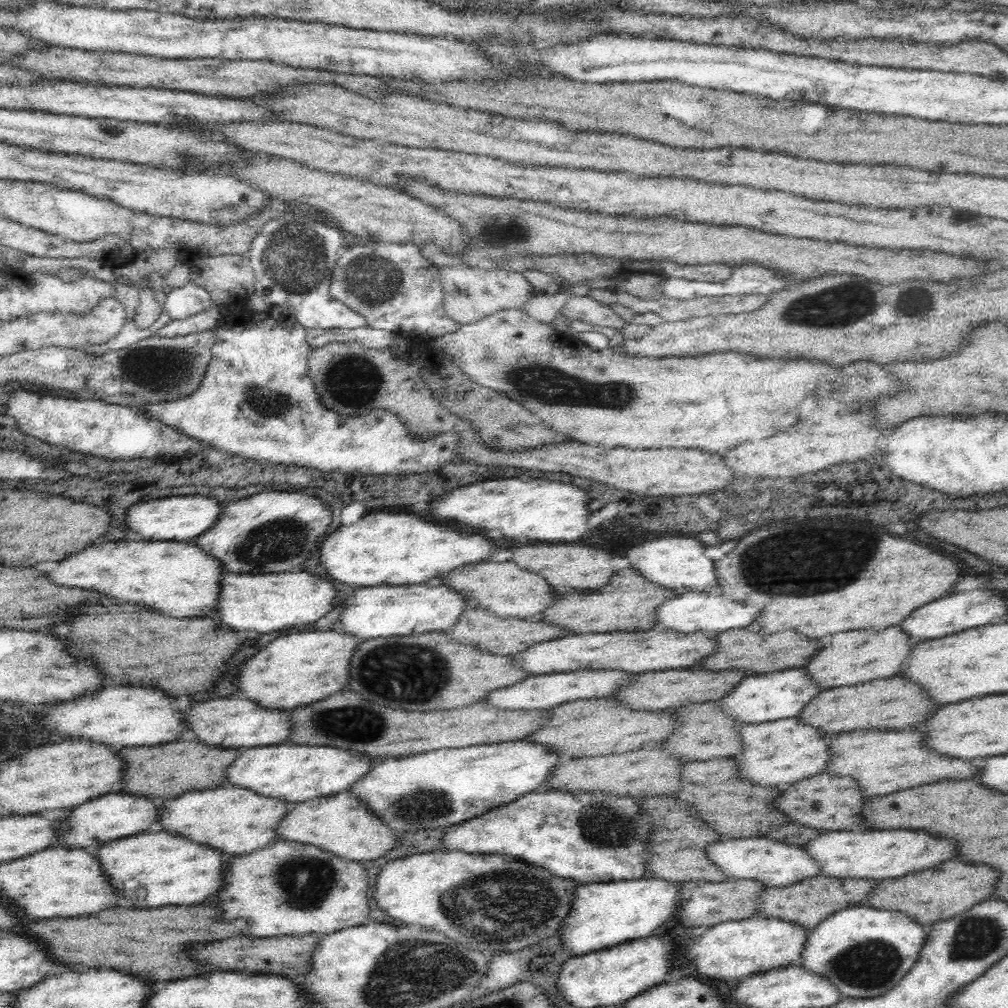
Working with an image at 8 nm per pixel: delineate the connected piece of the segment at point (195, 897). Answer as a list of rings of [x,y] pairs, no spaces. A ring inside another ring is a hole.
[[[166,831],[138,833],[105,842],[98,848],[96,858],[112,888],[140,910],[210,901],[222,886],[227,859],[212,847],[198,845]]]

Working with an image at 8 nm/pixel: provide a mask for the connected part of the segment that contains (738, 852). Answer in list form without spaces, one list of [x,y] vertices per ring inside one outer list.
[[[766,837],[737,838],[716,840],[710,842],[706,848],[706,855],[714,866],[726,875],[726,880],[753,880],[765,887],[792,886],[808,876],[820,873],[820,867],[800,846],[789,846],[785,843],[770,840]]]

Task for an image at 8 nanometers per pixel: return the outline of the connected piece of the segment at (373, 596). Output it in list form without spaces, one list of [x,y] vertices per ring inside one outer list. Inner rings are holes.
[[[425,583],[410,586],[378,586],[360,588],[348,596],[342,604],[342,614],[332,614],[340,618],[342,630],[358,636],[360,640],[370,638],[418,636],[425,632],[452,630],[462,610],[472,607],[466,597],[458,591],[440,583]]]

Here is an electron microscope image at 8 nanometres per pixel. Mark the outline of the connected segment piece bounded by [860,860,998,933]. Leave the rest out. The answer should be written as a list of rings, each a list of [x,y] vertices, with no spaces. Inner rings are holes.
[[[942,862],[922,872],[906,874],[902,878],[882,880],[868,892],[861,905],[880,908],[880,910],[896,910],[902,912],[912,921],[916,921],[925,932],[931,930],[936,921],[950,918],[968,910],[971,906],[984,902],[994,890],[998,880],[998,872],[984,864],[962,864],[962,862]]]

